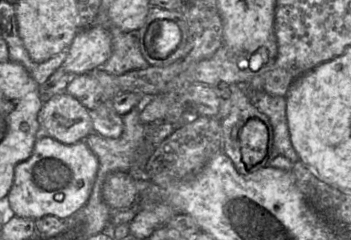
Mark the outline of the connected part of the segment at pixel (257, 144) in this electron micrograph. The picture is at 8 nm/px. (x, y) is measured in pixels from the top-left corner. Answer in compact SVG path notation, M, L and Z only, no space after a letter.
M249 119L239 132L242 160L246 165L261 162L267 152L268 131L259 119Z

